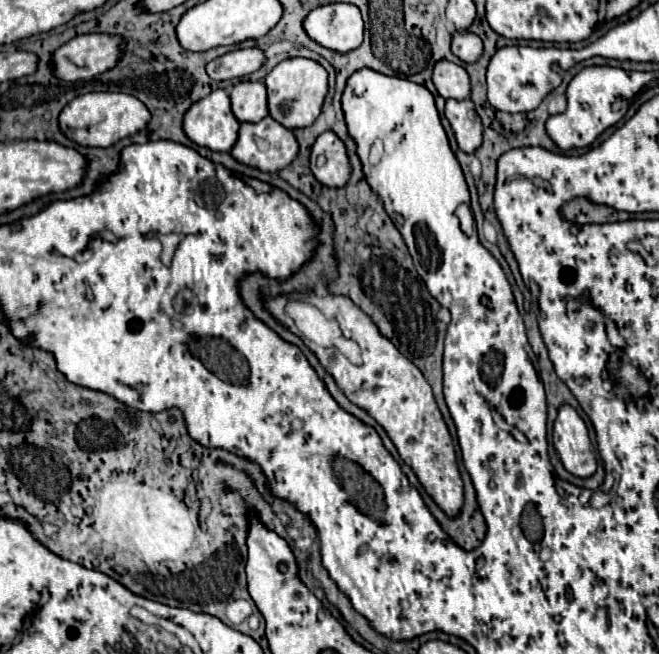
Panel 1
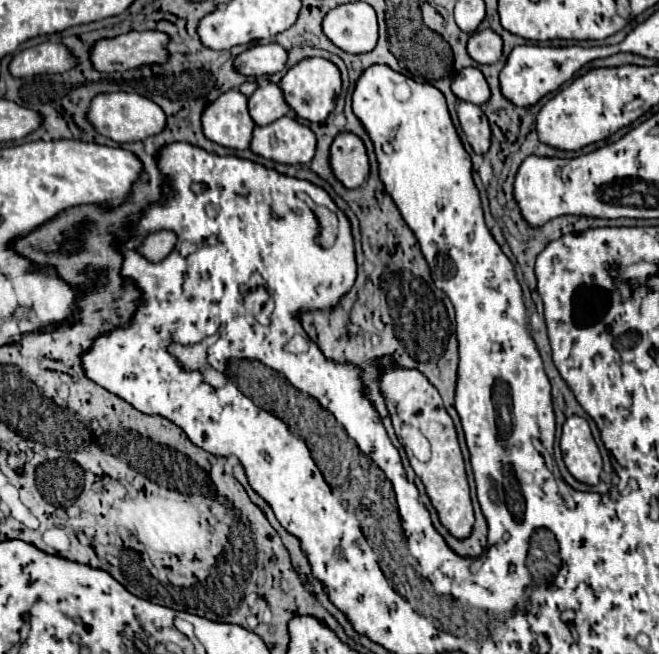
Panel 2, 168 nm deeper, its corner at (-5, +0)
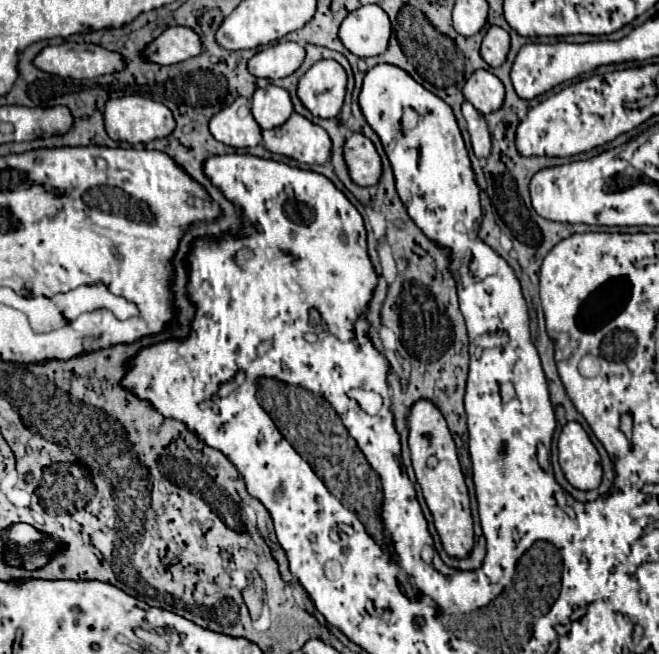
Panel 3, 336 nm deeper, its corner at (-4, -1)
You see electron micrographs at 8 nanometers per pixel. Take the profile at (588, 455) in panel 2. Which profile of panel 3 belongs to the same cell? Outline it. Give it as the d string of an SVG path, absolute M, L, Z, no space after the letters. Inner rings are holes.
M571 421L561 429L559 465L575 489L591 491L601 483L599 453L577 421Z

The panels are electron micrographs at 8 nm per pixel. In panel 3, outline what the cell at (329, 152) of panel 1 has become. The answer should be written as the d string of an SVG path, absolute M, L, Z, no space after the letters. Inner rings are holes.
M353 133L345 143L345 161L351 179L357 185L375 185L381 177L381 157L371 139L361 133Z

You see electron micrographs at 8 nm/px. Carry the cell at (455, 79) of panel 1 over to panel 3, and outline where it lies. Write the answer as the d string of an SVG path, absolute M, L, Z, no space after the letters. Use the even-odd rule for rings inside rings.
M485 69L475 71L467 79L467 83L463 87L463 93L465 93L465 99L477 111L481 111L483 115L501 109L501 105L505 101L505 87L503 87L503 83L493 73L489 73Z

